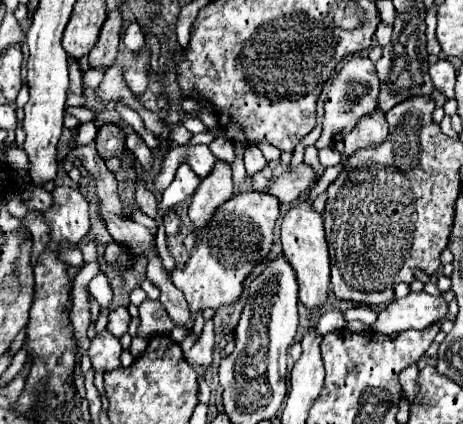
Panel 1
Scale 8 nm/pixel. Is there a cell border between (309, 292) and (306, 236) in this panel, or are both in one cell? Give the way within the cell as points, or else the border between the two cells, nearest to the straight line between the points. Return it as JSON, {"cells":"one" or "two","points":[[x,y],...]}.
{"cells":"one","points":[[302,264]]}

